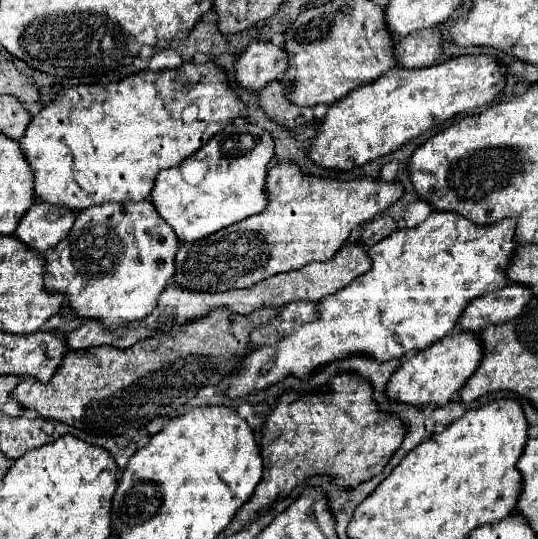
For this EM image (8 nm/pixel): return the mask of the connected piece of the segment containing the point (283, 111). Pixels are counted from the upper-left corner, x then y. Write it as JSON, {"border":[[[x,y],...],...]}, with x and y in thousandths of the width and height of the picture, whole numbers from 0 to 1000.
{"border":[[[502,152],[480,171],[480,193],[502,223],[528,237],[550,237],[584,223],[580,200],[554,200],[532,186],[532,160],[524,152]]]}

